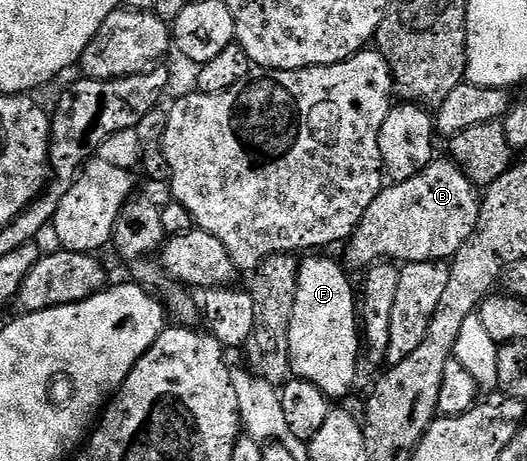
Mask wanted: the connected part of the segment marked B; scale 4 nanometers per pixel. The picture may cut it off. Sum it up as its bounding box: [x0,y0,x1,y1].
[345,158,479,270]

